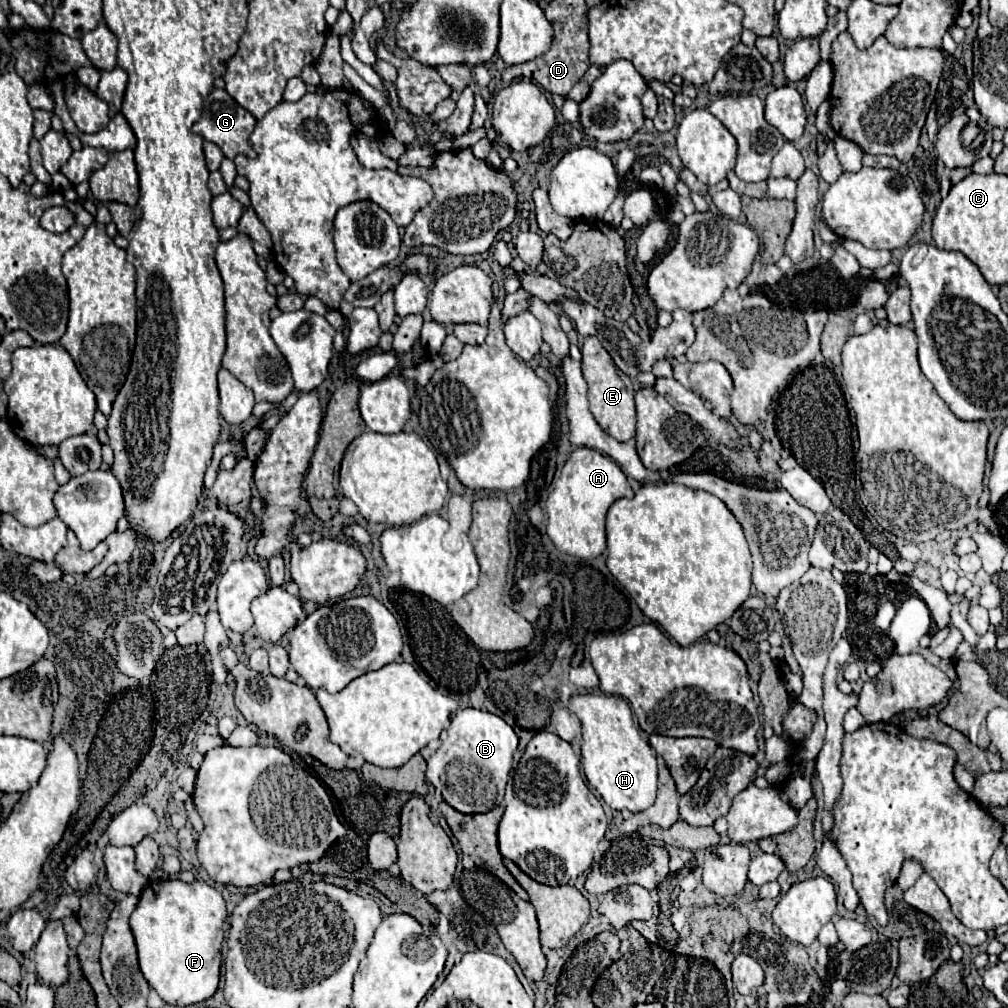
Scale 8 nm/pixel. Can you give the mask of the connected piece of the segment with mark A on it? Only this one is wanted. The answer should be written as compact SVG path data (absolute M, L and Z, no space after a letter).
M577 448L565 462L555 490L547 498L547 534L557 550L577 558L597 558L605 552L605 514L609 506L623 498L633 496L633 490L623 470L609 458L591 448Z

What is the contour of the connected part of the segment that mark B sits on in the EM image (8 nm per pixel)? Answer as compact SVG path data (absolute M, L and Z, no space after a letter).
M465 708L459 710L447 728L439 750L429 758L426 780L433 784L449 806L463 814L489 812L503 800L505 784L514 770L513 752L517 750L517 734L499 716Z

